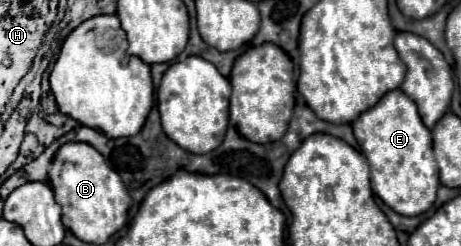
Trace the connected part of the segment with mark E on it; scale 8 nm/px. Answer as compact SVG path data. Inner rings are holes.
M400 89L388 91L372 109L364 111L354 123L354 137L370 163L372 191L400 215L420 215L436 201L438 165L432 155L432 135L422 123L416 103Z

